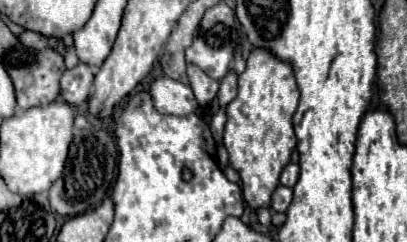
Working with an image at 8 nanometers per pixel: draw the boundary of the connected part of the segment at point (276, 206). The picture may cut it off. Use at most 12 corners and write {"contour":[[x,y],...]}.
{"contour":[[278,186],[272,194],[274,212],[286,212],[292,190]]}

